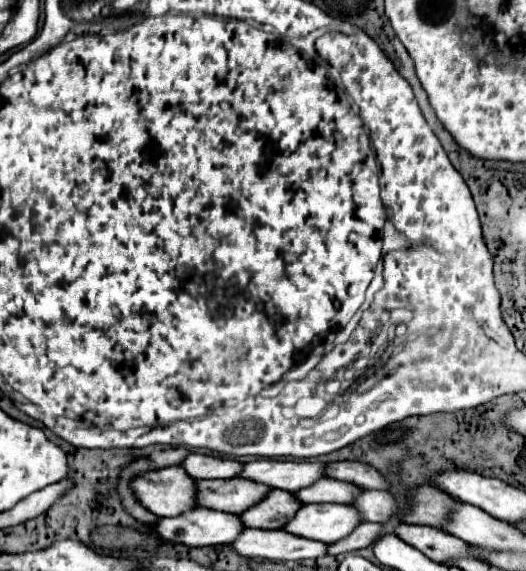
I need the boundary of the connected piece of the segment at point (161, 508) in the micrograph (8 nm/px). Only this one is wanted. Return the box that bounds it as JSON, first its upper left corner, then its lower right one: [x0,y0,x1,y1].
[133,465,197,517]

